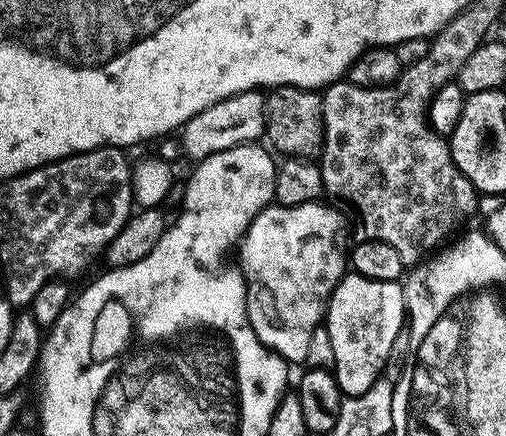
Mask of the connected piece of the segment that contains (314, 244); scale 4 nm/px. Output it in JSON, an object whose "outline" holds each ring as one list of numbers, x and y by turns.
{"outline":[[317,200,297,206,277,206,265,208,244,233,238,243,240,264,238,271,244,278,248,319,262,344,280,355,285,362,307,363,306,352,310,348,310,332,318,328,328,313,328,301,334,288,346,273,346,258,336,247,336,233,340,230,342,215,339,210]]}

